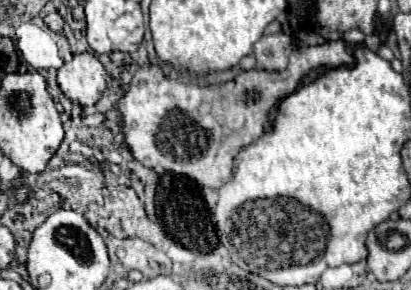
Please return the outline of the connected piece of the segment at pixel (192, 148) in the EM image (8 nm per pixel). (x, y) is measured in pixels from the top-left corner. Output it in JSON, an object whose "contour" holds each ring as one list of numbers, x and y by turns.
{"contour":[[342,40,296,48,286,70,248,70,226,84,188,84,166,76,158,64,144,64,132,76,126,94,116,102,116,110,122,116,120,128,124,144,132,156,148,168,160,166,168,172,190,176,202,188,220,188,232,174,238,150,264,134,270,108,294,92,304,74,318,66,338,68,352,64,354,56]]}

